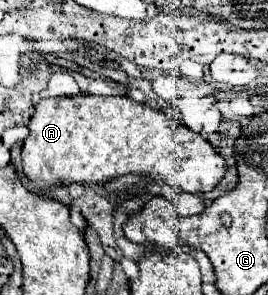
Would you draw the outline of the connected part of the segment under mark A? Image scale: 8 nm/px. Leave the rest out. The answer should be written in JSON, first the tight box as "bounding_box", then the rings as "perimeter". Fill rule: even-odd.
{"bounding_box":[22,95,226,195],"perimeter":[[[80,95],[80,97],[42,99],[36,105],[36,113],[28,123],[28,129],[30,137],[24,141],[22,147],[22,169],[30,179],[30,183],[38,189],[52,191],[54,187],[64,187],[72,183],[102,185],[120,175],[142,173],[142,175],[160,175],[168,185],[174,185],[192,195],[202,195],[212,191],[226,173],[224,159],[206,139],[202,139],[198,133],[192,133],[184,123],[168,117],[166,113],[136,103],[126,95],[114,95],[114,97]]]}

